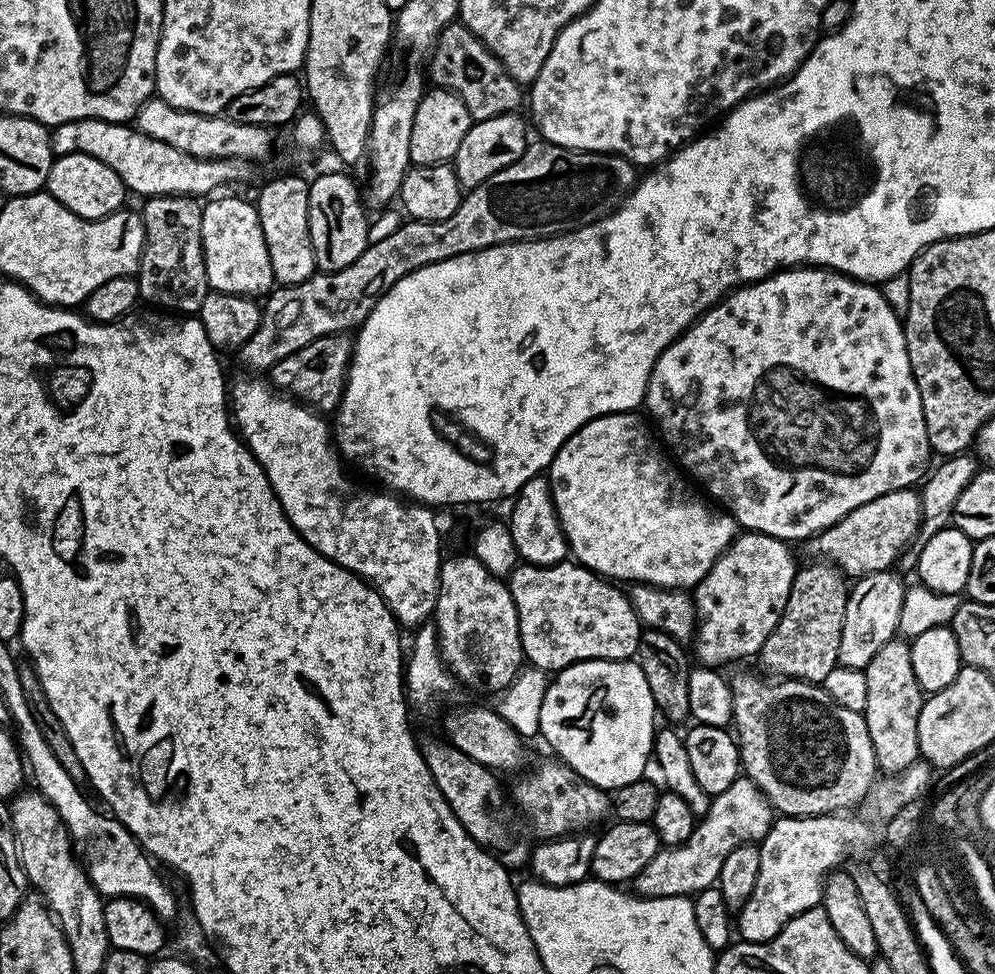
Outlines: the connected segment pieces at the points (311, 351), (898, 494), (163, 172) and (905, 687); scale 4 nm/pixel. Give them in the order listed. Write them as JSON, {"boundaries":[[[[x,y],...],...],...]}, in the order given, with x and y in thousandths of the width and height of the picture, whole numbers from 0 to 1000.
{"boundaries":[[[[344,341],[320,347],[304,355],[304,359],[291,363],[291,368],[283,368],[283,372],[273,377],[272,393],[278,399],[290,398],[294,402],[290,403],[305,412],[307,416],[331,415],[331,420],[337,421],[342,415],[343,405],[346,403],[346,393],[350,391],[350,373],[354,370],[355,352],[355,346]]],[[[904,501],[878,511],[878,515],[870,515],[870,520],[862,520],[862,524],[854,524],[850,532],[811,555],[810,563],[838,579],[852,593],[890,587],[921,553],[925,534],[925,505],[917,501]]],[[[75,123],[74,125],[55,128],[51,132],[51,138],[52,155],[56,160],[90,158],[90,162],[98,162],[98,166],[107,166],[107,170],[111,170],[111,175],[115,175],[123,183],[126,194],[130,198],[138,197],[141,203],[150,201],[205,203],[221,195],[216,195],[216,193],[221,193],[224,189],[237,189],[240,185],[249,185],[253,181],[254,169],[248,164],[204,164],[203,162],[195,162],[191,158],[183,158],[183,154],[175,154],[175,150],[167,150],[167,146],[159,146],[159,142],[151,142],[147,138],[143,138],[128,126],[116,127],[110,123]]],[[[902,655],[890,659],[890,663],[886,663],[886,667],[878,671],[878,676],[874,676],[866,689],[870,696],[868,740],[874,749],[880,787],[888,795],[904,795],[926,779],[923,766],[923,733],[931,718],[931,711],[925,707],[919,696],[914,658]]]]}

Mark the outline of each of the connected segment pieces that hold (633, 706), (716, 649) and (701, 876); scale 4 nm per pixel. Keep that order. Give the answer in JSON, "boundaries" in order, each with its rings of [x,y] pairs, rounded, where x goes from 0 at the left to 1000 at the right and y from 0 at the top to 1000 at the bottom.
{"boundaries":[[[[638,677],[586,678],[580,682],[574,682],[572,686],[567,686],[564,690],[558,691],[558,693],[552,697],[549,717],[545,717],[542,755],[544,757],[547,756],[548,762],[560,772],[556,773],[558,773],[566,783],[572,784],[582,797],[589,799],[589,803],[593,803],[597,807],[601,807],[608,811],[618,811],[625,807],[629,807],[629,803],[637,803],[648,796],[647,787],[649,787],[650,784],[653,784],[653,777],[657,772],[657,757],[661,751],[659,737],[661,738],[661,728],[657,716],[653,710],[652,701],[649,700],[649,693],[647,693],[642,681],[640,681]]],[[[745,545],[737,554],[732,566],[727,567],[714,581],[711,589],[699,599],[697,615],[699,617],[699,674],[710,686],[723,687],[724,682],[732,682],[735,678],[748,678],[751,674],[759,675],[764,664],[774,655],[778,643],[782,643],[782,634],[786,634],[790,618],[794,614],[794,602],[800,592],[802,577],[789,555],[765,546]]],[[[742,799],[726,815],[715,818],[708,839],[698,852],[683,867],[664,870],[653,885],[639,898],[637,916],[653,922],[698,921],[699,917],[717,911],[723,905],[726,885],[734,873],[753,864],[767,862],[776,851],[778,831],[766,811],[756,801]]]]}

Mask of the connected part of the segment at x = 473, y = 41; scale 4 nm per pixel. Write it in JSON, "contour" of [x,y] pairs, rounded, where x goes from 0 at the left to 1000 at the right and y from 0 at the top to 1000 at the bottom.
{"contour":[[[461,23],[449,25],[442,32],[440,44],[432,57],[432,66],[433,62],[433,85],[439,90],[446,90],[460,101],[464,101],[475,124],[496,121],[498,118],[507,118],[510,115],[518,116],[523,111],[521,109],[525,88],[468,26]]]}

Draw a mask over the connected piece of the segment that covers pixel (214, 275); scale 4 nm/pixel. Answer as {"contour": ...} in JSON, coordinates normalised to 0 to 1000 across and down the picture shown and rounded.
{"contour":[[[220,201],[213,203],[218,205],[210,204],[210,209],[204,210],[203,220],[203,257],[210,297],[236,304],[264,305],[274,299],[275,289],[271,261],[267,257],[267,244],[263,240],[263,228],[259,224],[257,210],[252,204]]]}

